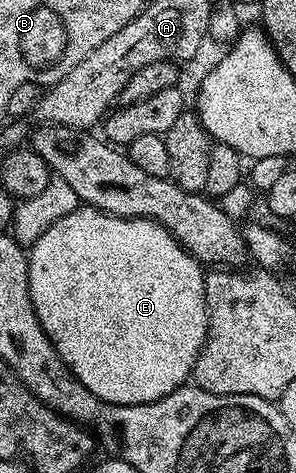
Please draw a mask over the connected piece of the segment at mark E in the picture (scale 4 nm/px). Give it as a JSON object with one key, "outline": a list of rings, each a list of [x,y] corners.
{"outline":[[[80,205],[30,247],[28,280],[36,316],[66,365],[103,403],[158,401],[189,382],[208,336],[205,268],[153,219],[127,219]]]}

